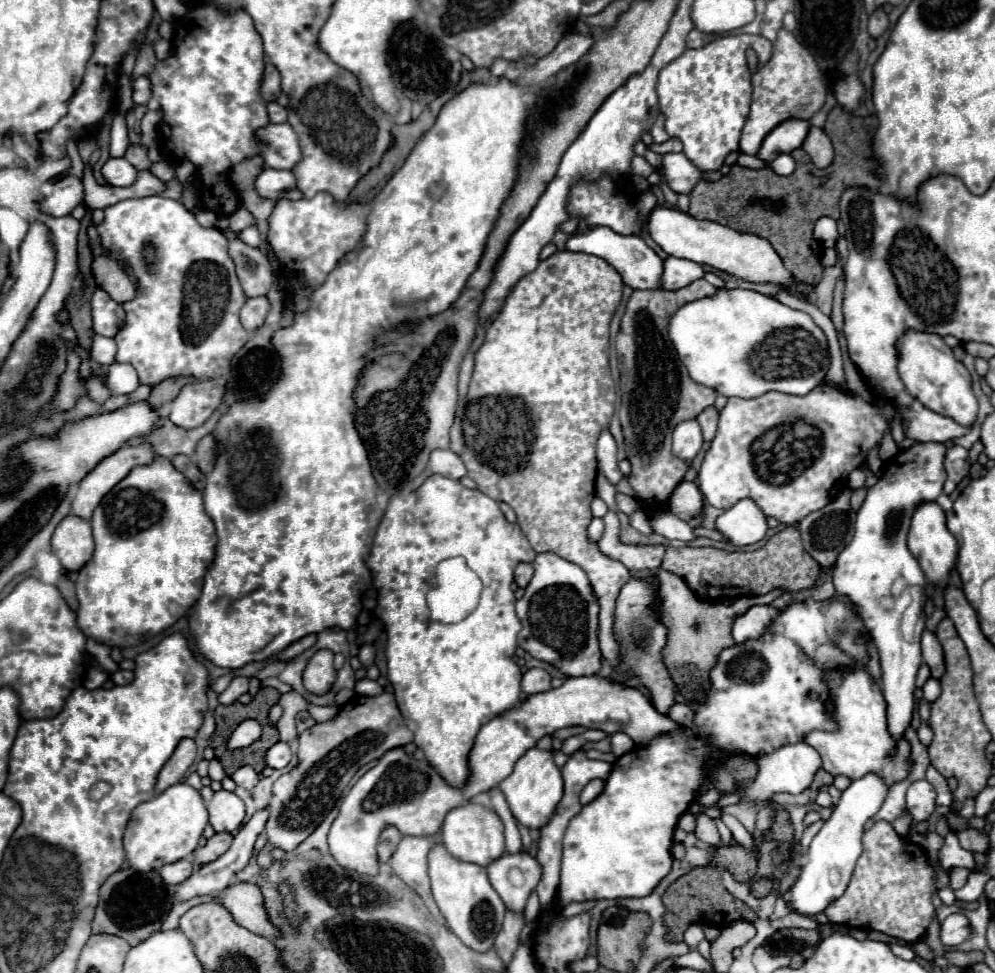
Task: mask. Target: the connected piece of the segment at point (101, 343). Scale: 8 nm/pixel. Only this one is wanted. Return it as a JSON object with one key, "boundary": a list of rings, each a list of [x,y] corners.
{"boundary":[[[95,334],[93,346],[91,346],[91,356],[99,364],[107,364],[107,366],[113,364],[115,356],[117,356],[117,344],[115,344],[115,340]]]}

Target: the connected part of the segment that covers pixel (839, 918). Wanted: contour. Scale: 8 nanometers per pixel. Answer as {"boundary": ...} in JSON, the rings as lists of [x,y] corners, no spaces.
{"boundary":[[[877,822],[863,834],[863,854],[845,894],[831,902],[825,914],[831,924],[871,928],[913,944],[925,936],[932,921],[929,904],[933,904],[933,890],[947,884],[949,874],[941,872],[937,876],[917,844],[897,836],[889,822]]]}

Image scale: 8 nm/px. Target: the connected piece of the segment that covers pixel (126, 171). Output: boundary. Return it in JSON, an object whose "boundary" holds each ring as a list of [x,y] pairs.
{"boundary":[[[109,158],[101,170],[103,178],[111,186],[127,186],[137,178],[137,170],[125,158]]]}

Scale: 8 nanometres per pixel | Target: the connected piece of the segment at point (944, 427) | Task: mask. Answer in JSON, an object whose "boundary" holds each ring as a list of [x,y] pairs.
{"boundary":[[[905,408],[903,416],[909,422],[905,436],[919,442],[947,442],[971,432],[971,426],[961,426],[953,418],[941,416],[929,408]]]}

